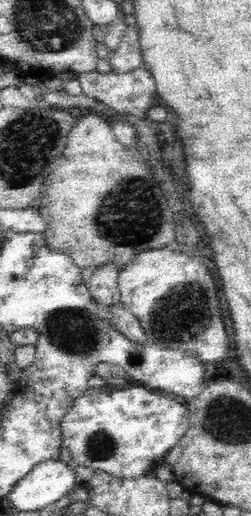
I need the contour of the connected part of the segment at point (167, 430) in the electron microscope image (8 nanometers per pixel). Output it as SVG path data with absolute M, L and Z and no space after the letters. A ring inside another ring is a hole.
M131 381L124 388L110 384L89 386L61 418L61 446L68 449L77 467L136 478L164 463L164 454L179 444L189 424L187 405L170 398L168 393Z

